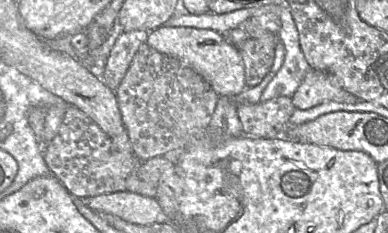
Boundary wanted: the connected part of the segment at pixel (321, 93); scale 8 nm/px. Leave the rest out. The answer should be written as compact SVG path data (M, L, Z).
M316 69L307 72L291 99L298 110L307 110L328 101L346 104L361 101L347 92L336 76Z

